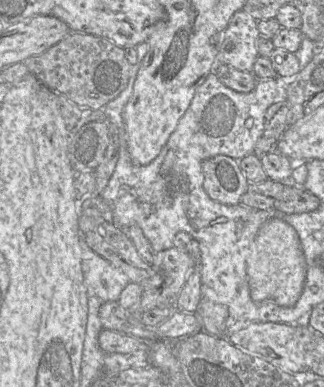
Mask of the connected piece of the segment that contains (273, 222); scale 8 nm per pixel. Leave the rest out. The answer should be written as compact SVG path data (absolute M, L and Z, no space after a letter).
M273 217L258 230L246 260L251 299L259 303L273 303L281 307L292 307L300 298L305 282L307 263L296 230L281 217Z

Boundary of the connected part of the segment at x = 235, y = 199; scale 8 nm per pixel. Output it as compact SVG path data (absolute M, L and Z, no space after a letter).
M217 155L203 161L203 187L212 200L224 205L241 202L249 181L240 167L239 160Z

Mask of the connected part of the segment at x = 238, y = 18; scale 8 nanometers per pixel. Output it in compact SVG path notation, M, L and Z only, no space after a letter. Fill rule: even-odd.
M237 10L220 36L217 61L242 71L251 71L258 54L258 21L244 10Z

